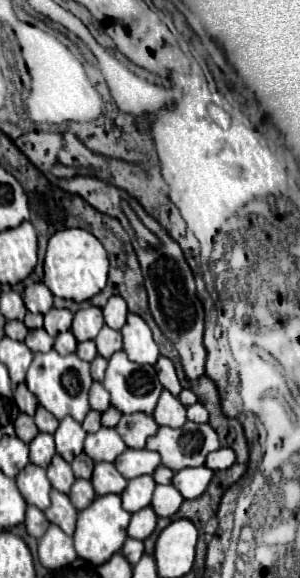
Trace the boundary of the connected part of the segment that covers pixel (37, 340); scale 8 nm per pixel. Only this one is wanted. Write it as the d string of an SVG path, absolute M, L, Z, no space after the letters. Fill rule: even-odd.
M29 330L27 338L25 338L25 344L33 350L33 352L47 352L53 348L53 338L43 330Z

